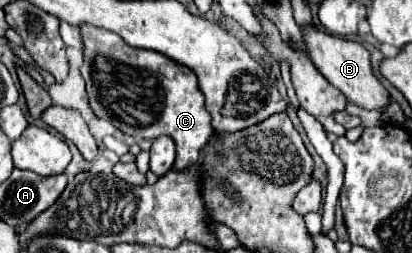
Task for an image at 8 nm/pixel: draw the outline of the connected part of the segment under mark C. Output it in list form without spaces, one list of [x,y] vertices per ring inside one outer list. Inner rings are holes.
[[[82,24],[82,36],[82,76],[94,114],[134,138],[170,136],[176,142],[176,170],[200,162],[200,152],[212,134],[212,124],[196,74],[160,52],[130,48],[118,34],[108,34],[94,26]]]

